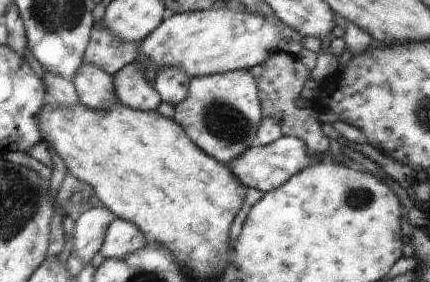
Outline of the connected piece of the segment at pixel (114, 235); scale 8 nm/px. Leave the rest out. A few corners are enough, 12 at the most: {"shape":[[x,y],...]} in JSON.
{"shape":[[116,217],[99,252],[123,257],[149,243],[137,225]]}

